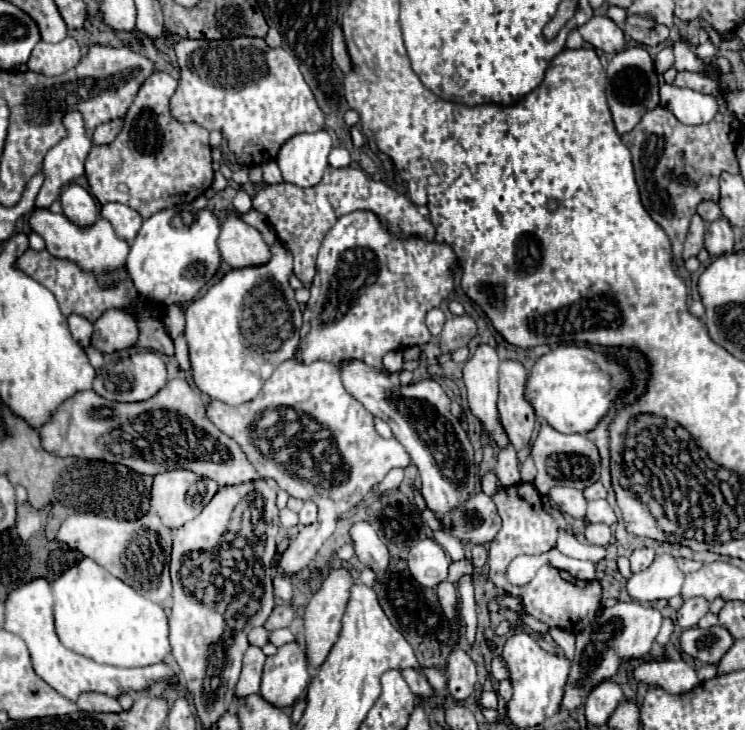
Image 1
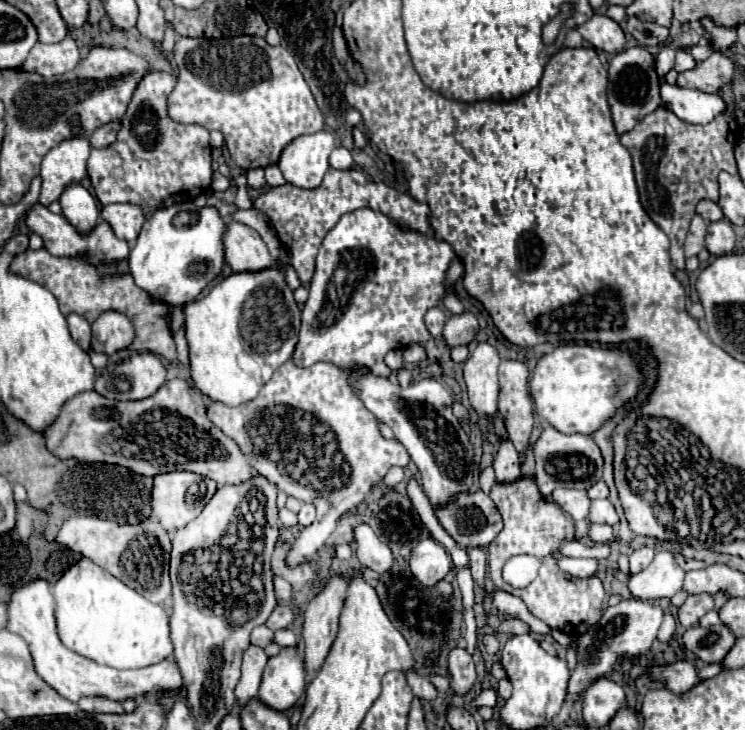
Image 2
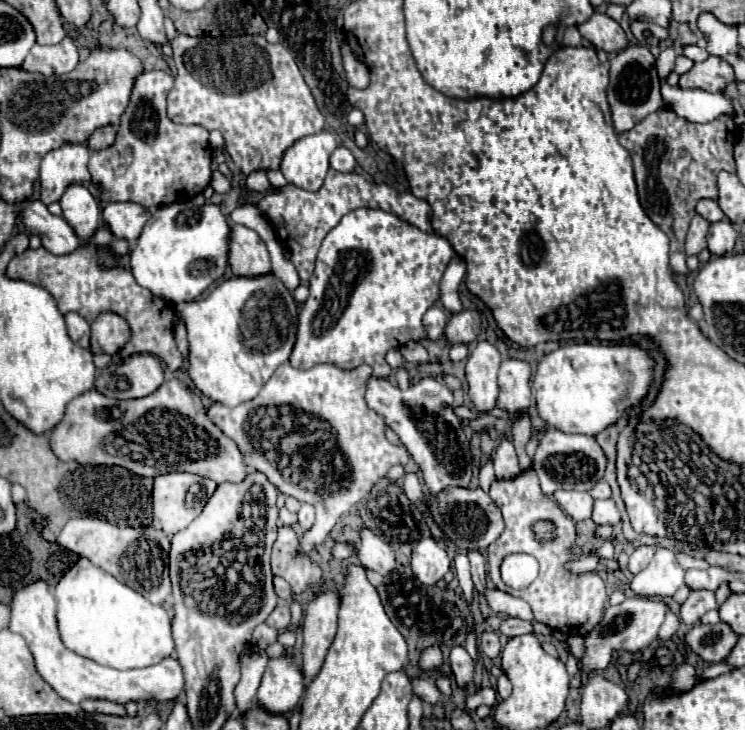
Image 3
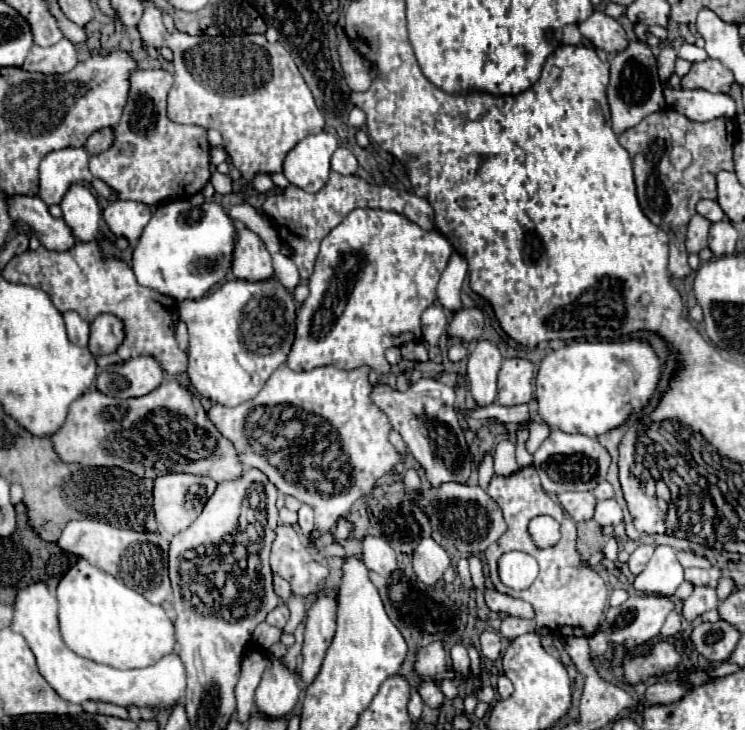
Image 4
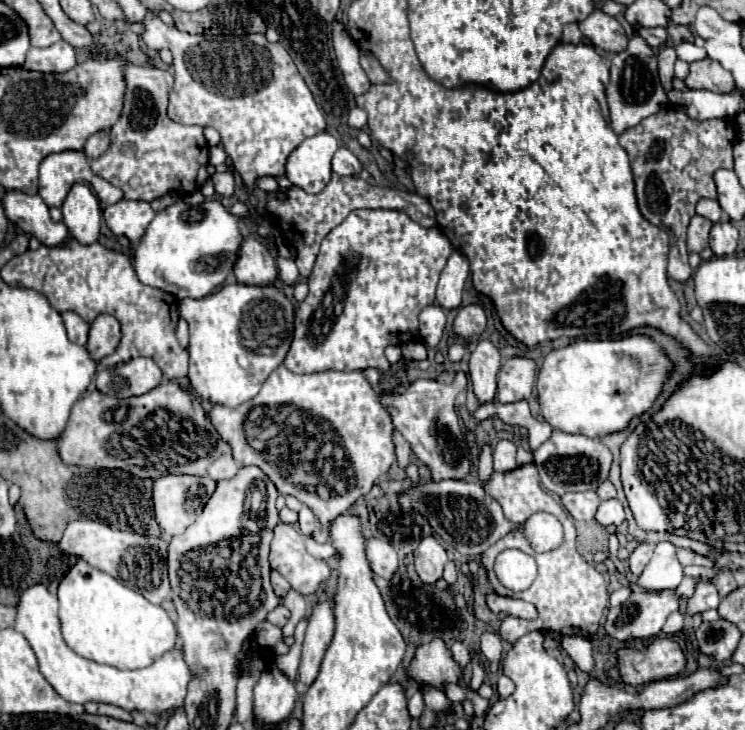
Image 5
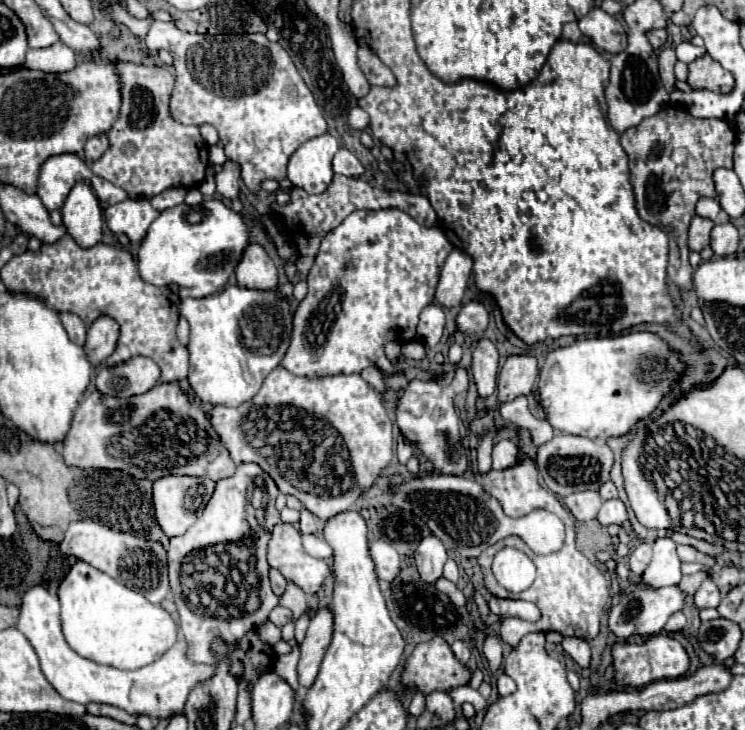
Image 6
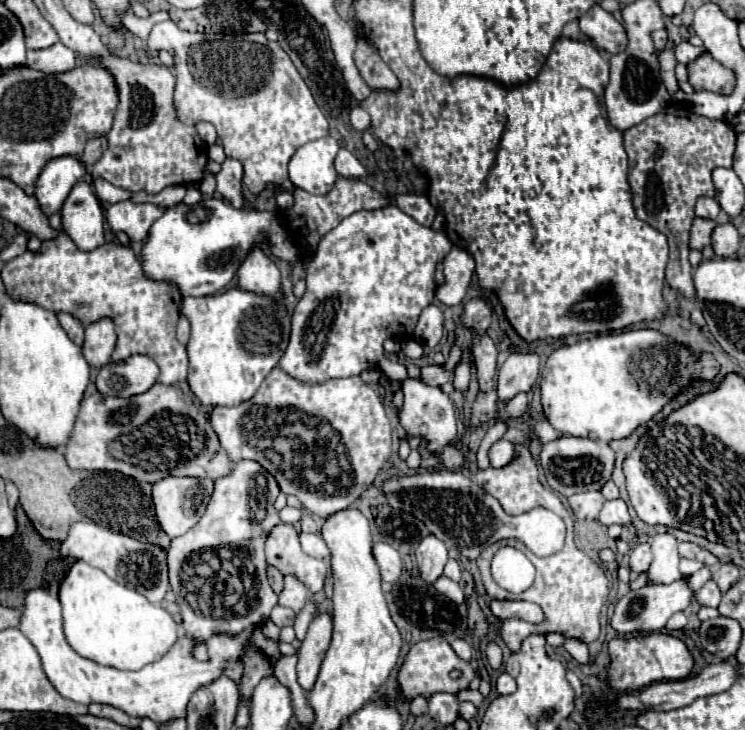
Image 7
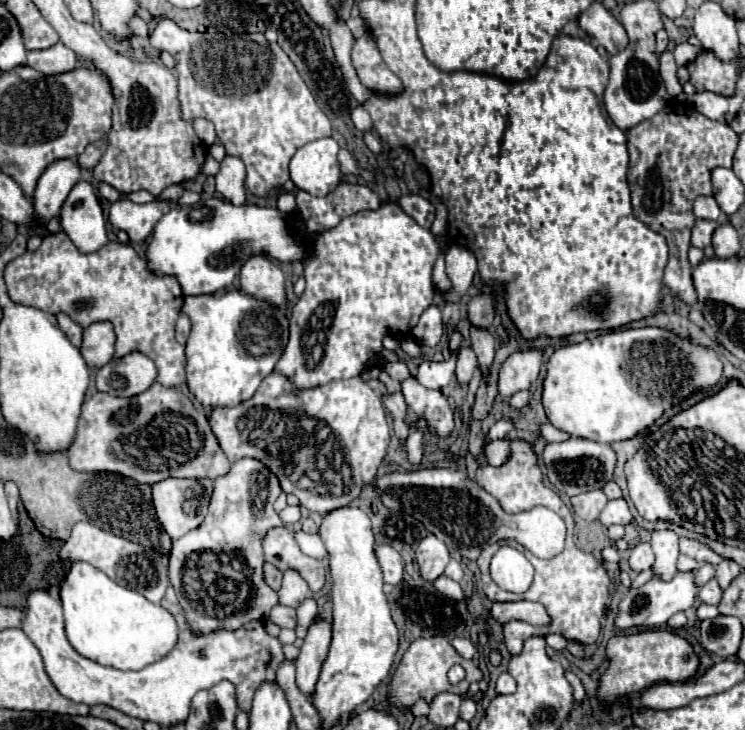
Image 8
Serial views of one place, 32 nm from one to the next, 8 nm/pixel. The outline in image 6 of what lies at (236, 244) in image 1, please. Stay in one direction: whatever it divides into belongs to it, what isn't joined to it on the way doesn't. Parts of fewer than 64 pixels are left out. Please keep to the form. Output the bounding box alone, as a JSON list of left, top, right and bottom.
[236,242,278,290]

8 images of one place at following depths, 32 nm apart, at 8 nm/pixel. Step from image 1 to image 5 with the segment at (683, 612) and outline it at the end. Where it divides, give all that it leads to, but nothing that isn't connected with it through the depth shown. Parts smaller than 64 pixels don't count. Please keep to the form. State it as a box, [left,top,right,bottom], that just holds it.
[686,582,720,616]

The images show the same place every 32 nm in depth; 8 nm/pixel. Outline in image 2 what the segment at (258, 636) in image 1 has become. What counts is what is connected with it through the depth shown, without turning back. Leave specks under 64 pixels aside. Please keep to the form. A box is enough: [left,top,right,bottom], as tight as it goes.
[250,626,272,648]

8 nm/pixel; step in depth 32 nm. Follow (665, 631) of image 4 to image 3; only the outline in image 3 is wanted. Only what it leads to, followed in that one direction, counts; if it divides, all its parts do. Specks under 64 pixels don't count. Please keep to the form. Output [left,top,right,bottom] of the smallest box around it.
[658,612,680,642]

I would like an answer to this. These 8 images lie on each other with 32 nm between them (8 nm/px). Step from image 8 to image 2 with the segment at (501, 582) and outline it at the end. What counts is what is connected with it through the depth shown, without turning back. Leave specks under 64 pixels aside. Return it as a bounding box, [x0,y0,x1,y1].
[504,556,540,588]

